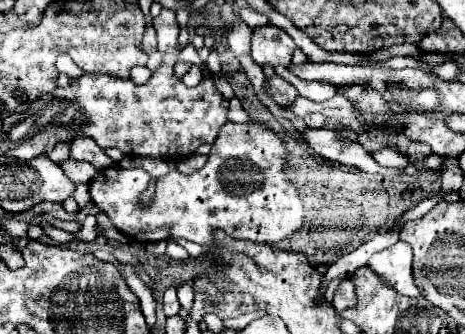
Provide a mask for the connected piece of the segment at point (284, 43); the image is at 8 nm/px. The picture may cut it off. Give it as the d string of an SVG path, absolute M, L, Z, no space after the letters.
M273 24L257 28L251 40L251 56L259 66L289 66L295 50L293 38Z

